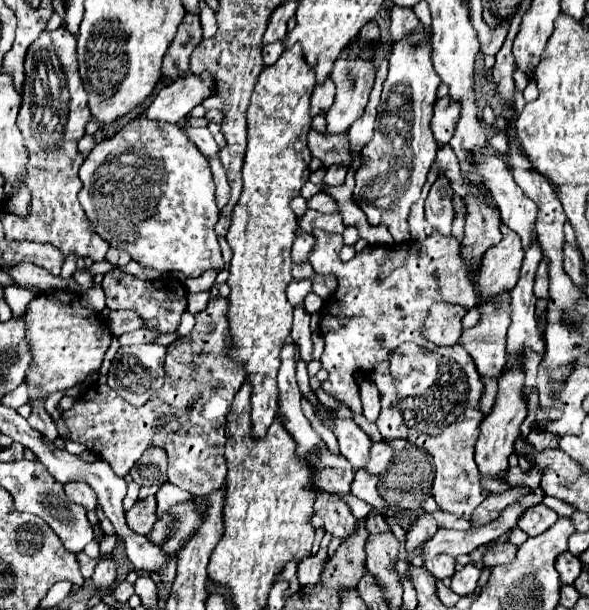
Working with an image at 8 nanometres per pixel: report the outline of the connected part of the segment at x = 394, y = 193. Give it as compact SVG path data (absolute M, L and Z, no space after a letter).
M409 39L393 45L389 57L389 75L383 85L381 103L377 107L379 113L375 121L375 135L371 143L365 145L365 165L355 175L355 197L369 223L385 223L395 243L405 243L411 239L407 215L411 205L421 195L421 187L425 185L427 173L437 153L437 143L431 135L429 123L433 115L433 103L437 99L435 91L441 85L441 79L435 75L429 45L429 39L423 39L423 43L417 47L413 47Z

